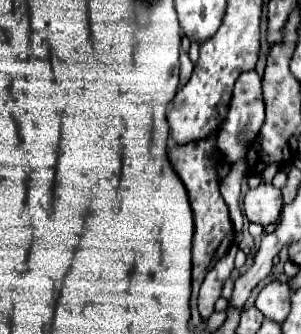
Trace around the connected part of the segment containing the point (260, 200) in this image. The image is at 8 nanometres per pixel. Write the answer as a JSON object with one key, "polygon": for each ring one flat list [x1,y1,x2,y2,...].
{"polygon":[[260,184,248,190,244,196,244,214,250,222,262,224,264,228,278,220,282,212,282,192,272,184]]}

